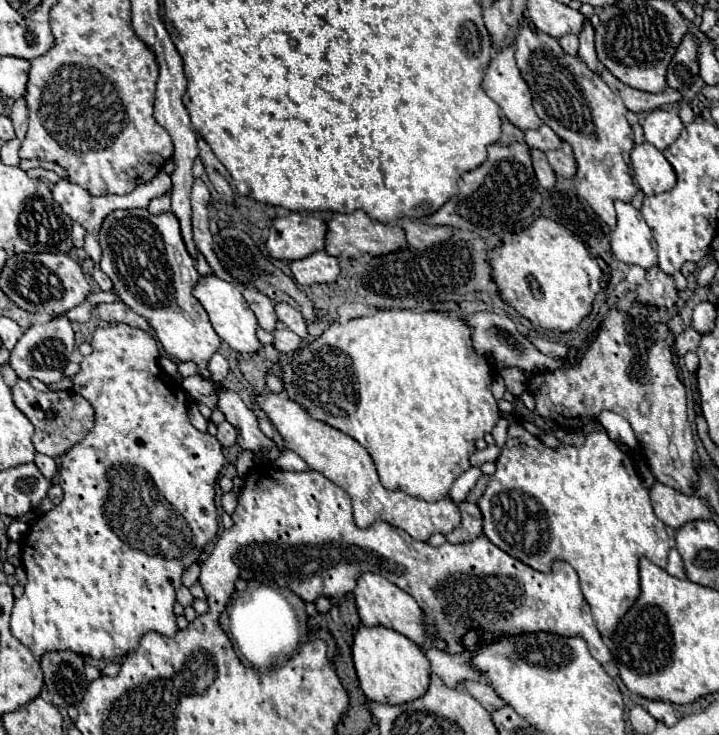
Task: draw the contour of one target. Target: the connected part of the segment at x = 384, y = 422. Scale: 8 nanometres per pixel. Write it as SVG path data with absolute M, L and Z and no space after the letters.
M377 311L373 317L359 317L359 319L351 319L345 325L341 323L333 323L317 341L305 345L303 349L299 349L291 361L285 361L281 365L281 377L285 383L285 391L289 393L291 399L295 399L301 407L305 407L309 411L309 415L313 419L325 421L331 427L343 431L345 435L357 439L371 455L371 459L375 461L377 473L381 477L381 483L385 489L399 489L411 497L435 503L441 501L449 495L449 489L453 485L453 481L465 473L471 465L469 465L469 455L475 451L475 441L483 439L485 433L491 433L491 429L497 425L499 421L499 409L497 409L497 401L491 395L491 381L493 381L493 371L489 361L479 355L473 345L471 345L471 329L467 327L467 323L459 317L459 315L441 315L437 311L427 311L427 313L415 313L415 311Z

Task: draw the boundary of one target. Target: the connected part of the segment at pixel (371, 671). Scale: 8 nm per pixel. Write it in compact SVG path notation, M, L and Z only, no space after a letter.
M361 625L353 637L351 653L359 677L359 687L369 701L401 705L419 699L429 687L431 665L425 657L425 651L417 643L393 629Z

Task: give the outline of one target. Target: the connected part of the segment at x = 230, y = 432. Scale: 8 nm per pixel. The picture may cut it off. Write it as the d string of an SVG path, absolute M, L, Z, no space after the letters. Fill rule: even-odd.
M223 421L221 425L217 425L217 439L219 439L221 447L231 447L237 441L235 427L231 427L227 421Z

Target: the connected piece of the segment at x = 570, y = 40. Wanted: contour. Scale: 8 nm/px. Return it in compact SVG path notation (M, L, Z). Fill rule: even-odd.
M565 35L559 39L559 45L563 47L563 51L567 51L569 55L577 55L579 49L579 37L577 35Z

